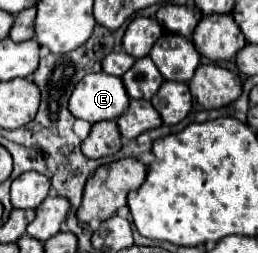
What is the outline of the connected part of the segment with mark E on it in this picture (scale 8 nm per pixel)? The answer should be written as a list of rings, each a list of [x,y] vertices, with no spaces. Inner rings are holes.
[[[106,72],[86,74],[74,88],[70,96],[70,112],[76,118],[88,122],[116,120],[128,108],[130,98],[124,92],[122,78],[110,76]]]

